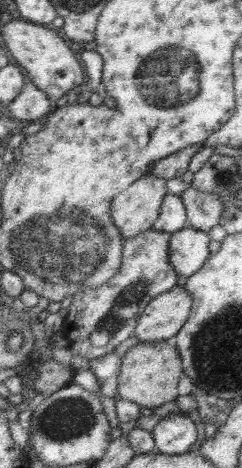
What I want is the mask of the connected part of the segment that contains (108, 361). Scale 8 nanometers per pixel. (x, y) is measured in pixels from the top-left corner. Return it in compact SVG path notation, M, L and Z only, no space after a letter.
M132 335L121 342L112 352L89 360L90 370L95 373L97 383L104 396L117 398L118 375L121 369L122 357L127 350L139 343L138 338Z

